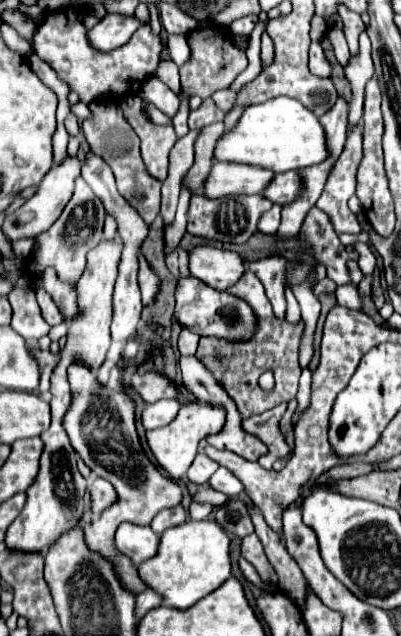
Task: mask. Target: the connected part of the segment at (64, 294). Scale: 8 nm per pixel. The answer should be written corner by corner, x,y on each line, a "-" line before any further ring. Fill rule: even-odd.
48,268
44,272
42,284
54,296
54,302
62,308
66,320
70,320
70,316
74,316
74,292
76,292
76,288
70,288
70,284
58,282
58,278
54,276
52,268

